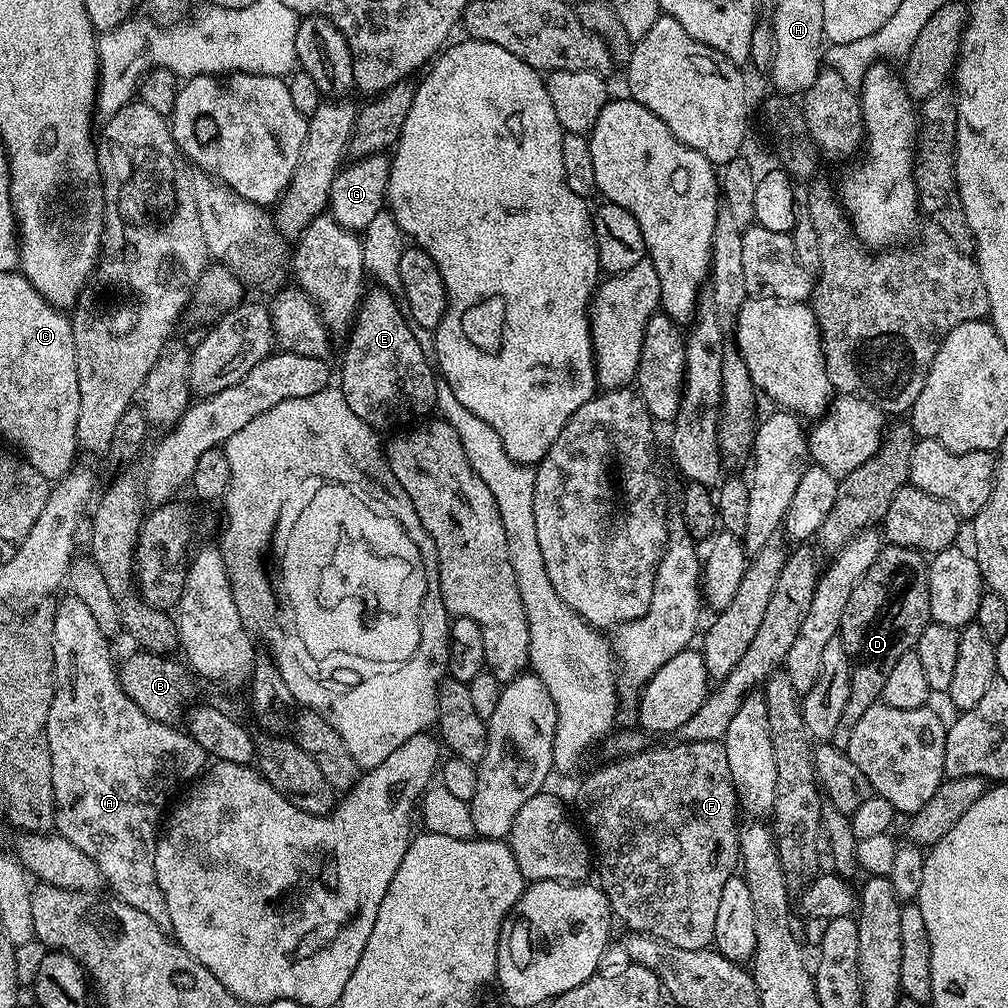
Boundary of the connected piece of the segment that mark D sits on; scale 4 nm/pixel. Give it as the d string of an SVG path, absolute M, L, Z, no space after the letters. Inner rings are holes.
M888 544L887 546L881 547L880 553L878 554L878 558L876 559L876 563L877 563L877 565L880 565L880 566L883 566L883 564L896 564L896 569L894 569L892 573L883 572L883 570L882 570L883 567L880 567L880 566L873 568L870 573L870 585L872 584L873 590L876 592L880 592L880 591L888 592L888 597L886 597L885 600L881 602L880 608L876 604L872 604L869 606L868 612L870 615L872 615L872 617L870 617L869 620L856 620L853 622L852 625L849 626L849 628L848 628L848 625L841 627L841 629L838 633L840 641L842 642L842 646L844 647L844 649L846 650L846 654L848 655L848 659L851 660L851 662L852 662L852 669L850 670L850 698L846 698L846 706L842 710L842 718L838 718L838 726L834 726L834 734L832 735L830 742L831 742L831 744L834 745L834 747L843 748L845 750L848 749L848 747L850 746L850 734L854 734L854 726L858 726L858 718L862 718L862 714L866 714L866 710L870 710L870 706L874 706L875 704L877 704L877 702L881 699L881 697L883 697L884 687L886 686L886 677L889 676L890 669L892 669L894 667L894 662L898 662L898 658L902 658L902 654L906 654L907 652L911 652L911 651L913 651L913 649L915 649L916 643L918 642L918 638L922 634L922 630L924 629L925 626L927 626L930 623L931 618L932 618L932 615L930 614L930 578L928 577L929 561L926 559L925 553L919 552L918 550L914 550L913 548L903 548L902 546L898 546L897 544Z

